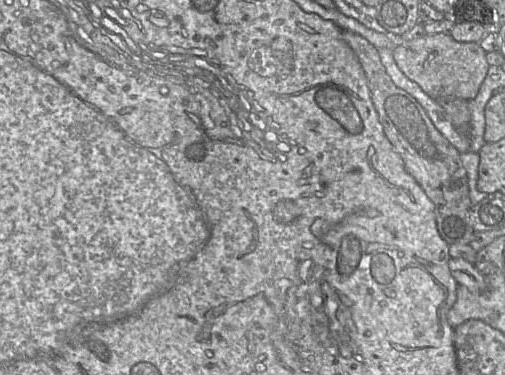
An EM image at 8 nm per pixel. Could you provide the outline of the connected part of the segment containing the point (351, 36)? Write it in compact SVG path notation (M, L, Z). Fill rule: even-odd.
M342 30L342 37L364 70L371 99L386 137L401 156L406 171L435 205L435 218L440 236L449 245L469 244L475 230L468 219L471 201L461 153L435 127L422 105L411 94L394 84L381 63L376 47L359 34L348 30Z

